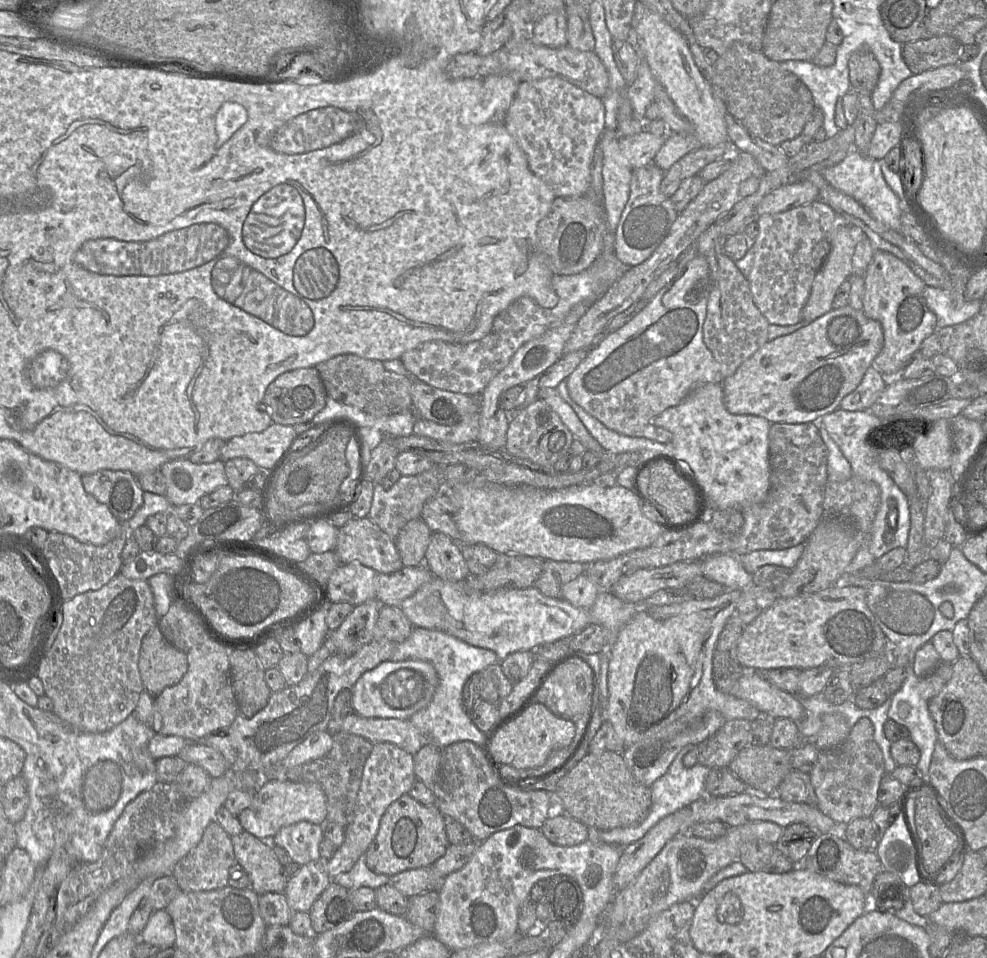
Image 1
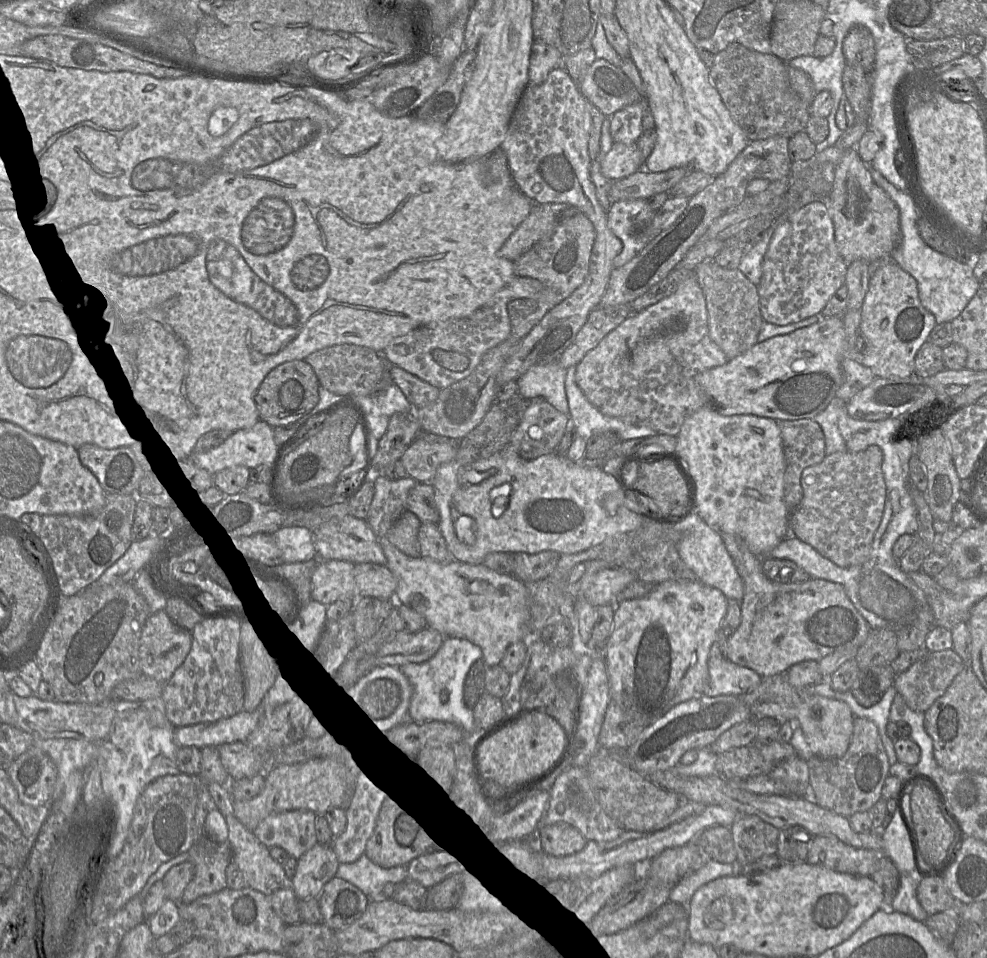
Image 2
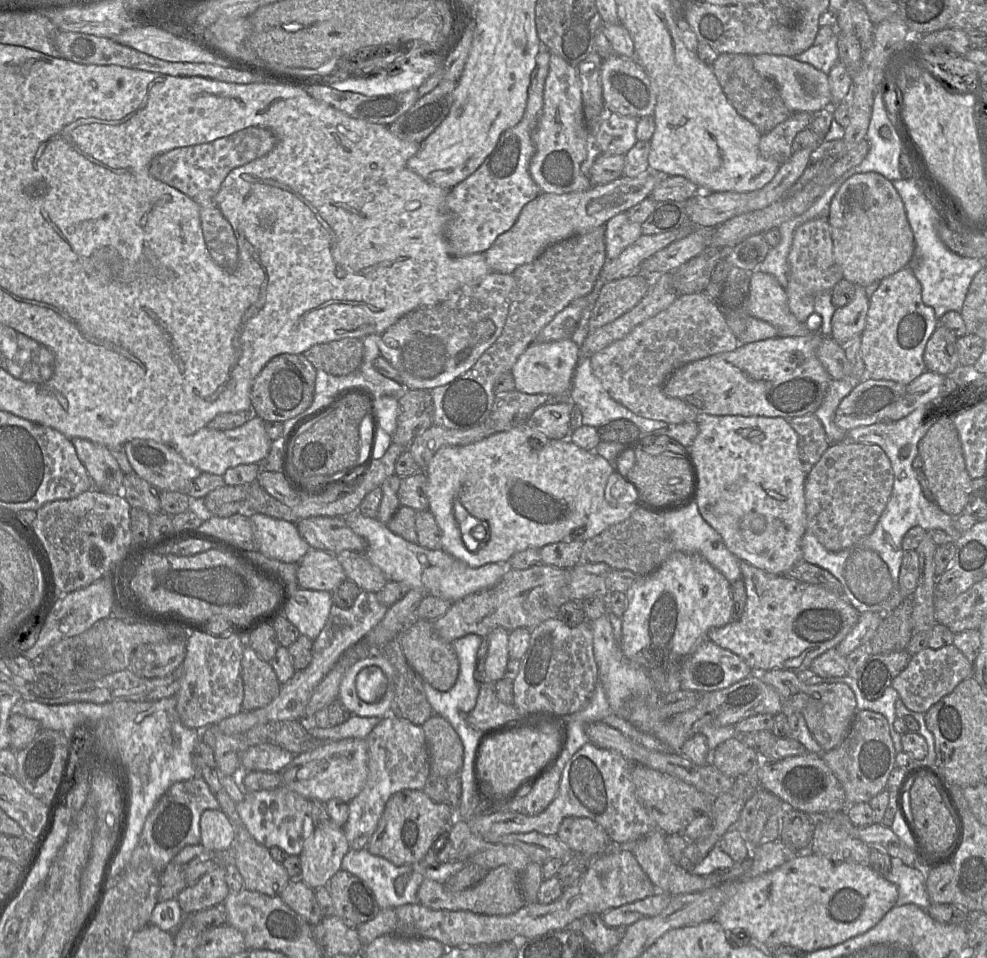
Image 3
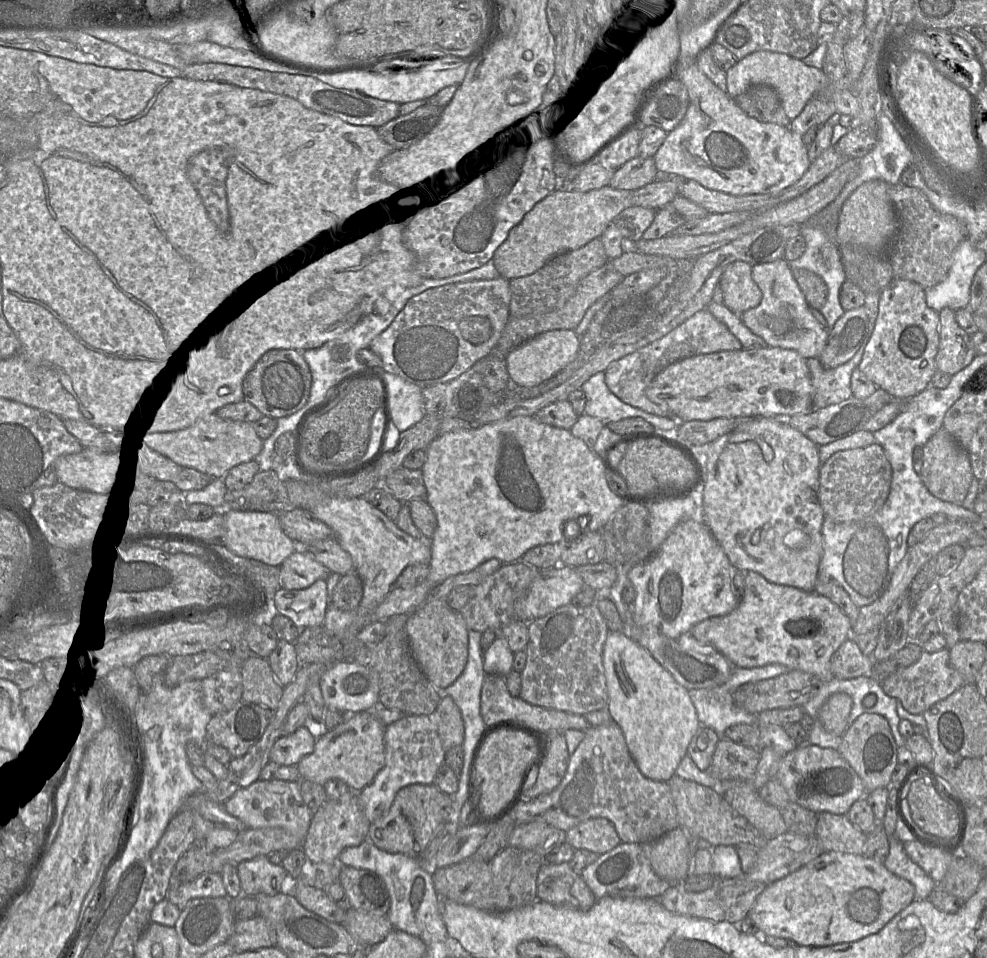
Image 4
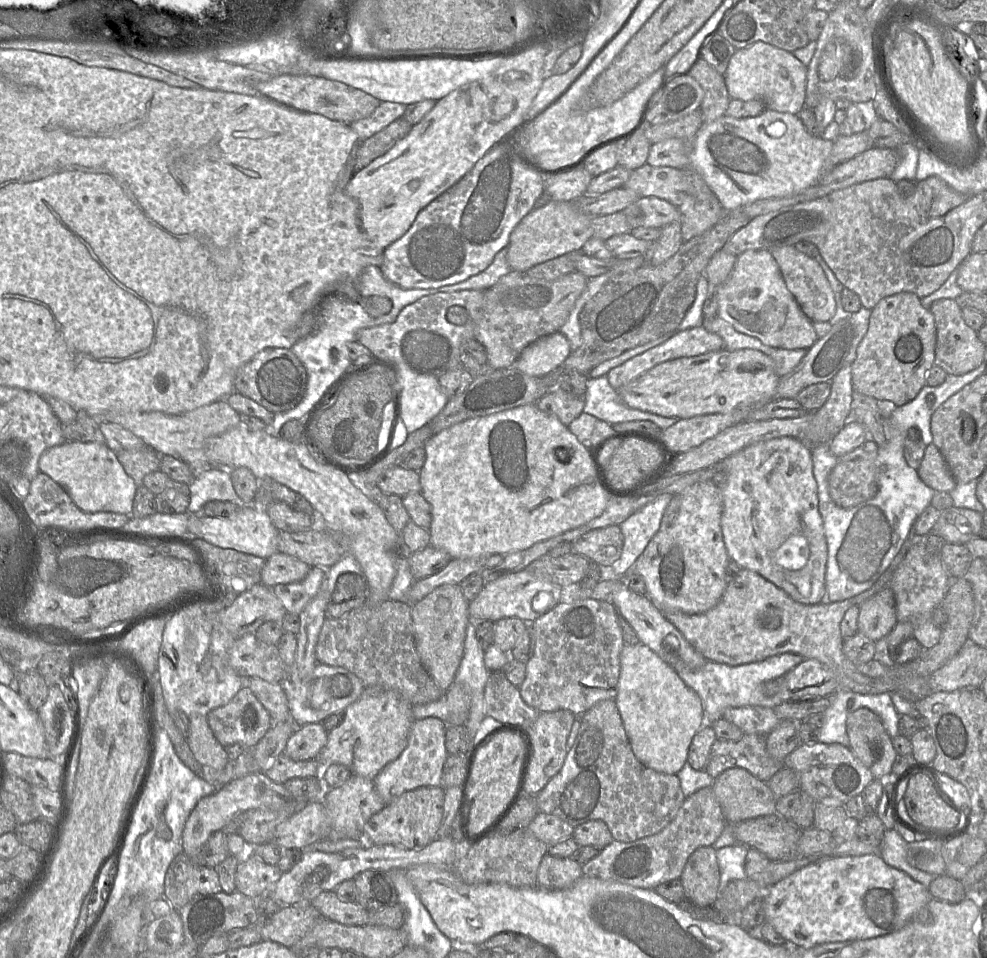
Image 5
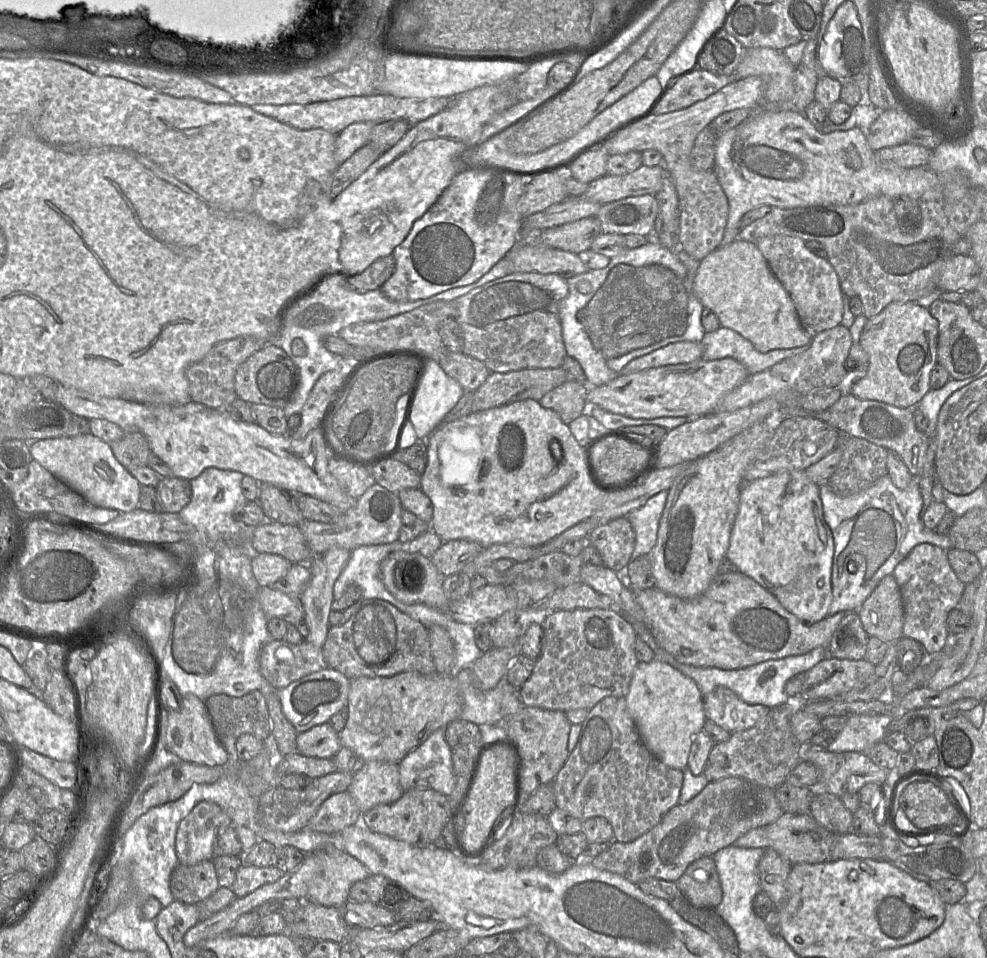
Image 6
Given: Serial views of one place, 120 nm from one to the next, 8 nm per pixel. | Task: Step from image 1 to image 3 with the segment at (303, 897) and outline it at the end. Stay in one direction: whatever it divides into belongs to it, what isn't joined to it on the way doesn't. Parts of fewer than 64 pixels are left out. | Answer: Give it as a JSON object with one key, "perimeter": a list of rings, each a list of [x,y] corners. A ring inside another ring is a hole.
{"perimeter":[[[328,819],[315,826],[299,854],[302,880],[316,890],[326,886],[331,877],[341,869],[341,861],[350,847],[342,827]]]}

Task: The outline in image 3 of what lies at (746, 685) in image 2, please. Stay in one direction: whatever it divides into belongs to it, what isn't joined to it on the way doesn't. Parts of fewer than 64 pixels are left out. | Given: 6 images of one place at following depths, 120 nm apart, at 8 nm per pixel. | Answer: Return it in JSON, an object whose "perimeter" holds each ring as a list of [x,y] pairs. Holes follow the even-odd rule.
{"perimeter":[[[704,640],[680,666],[681,690],[722,690],[748,678],[751,673],[751,667],[736,654]]]}

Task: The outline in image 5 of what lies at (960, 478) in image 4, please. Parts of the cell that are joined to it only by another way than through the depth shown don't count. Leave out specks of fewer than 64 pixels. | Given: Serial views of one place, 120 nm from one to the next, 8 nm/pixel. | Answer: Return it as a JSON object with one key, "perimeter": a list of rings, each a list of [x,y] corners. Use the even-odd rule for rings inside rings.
{"perimeter":[[[934,444],[926,447],[918,475],[934,491],[950,493],[957,485],[943,455]]]}

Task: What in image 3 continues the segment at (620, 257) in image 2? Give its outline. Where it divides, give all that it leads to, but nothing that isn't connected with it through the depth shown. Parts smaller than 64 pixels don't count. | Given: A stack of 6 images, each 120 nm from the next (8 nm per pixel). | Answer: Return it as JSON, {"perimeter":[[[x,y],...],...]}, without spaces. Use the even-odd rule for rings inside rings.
{"perimeter":[[[626,212],[612,217],[605,224],[606,255],[612,260],[642,235],[642,224],[630,221]]]}

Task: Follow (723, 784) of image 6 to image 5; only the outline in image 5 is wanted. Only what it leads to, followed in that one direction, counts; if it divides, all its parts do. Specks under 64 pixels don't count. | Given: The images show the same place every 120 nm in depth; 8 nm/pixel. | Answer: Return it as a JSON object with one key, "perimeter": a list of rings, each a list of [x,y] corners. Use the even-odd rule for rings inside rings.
{"perimeter":[[[712,786],[702,788],[685,798],[674,819],[660,832],[633,842],[614,840],[601,853],[582,865],[584,876],[615,881],[637,888],[655,889],[670,880],[679,879],[692,853],[702,846],[712,846],[727,825]]]}

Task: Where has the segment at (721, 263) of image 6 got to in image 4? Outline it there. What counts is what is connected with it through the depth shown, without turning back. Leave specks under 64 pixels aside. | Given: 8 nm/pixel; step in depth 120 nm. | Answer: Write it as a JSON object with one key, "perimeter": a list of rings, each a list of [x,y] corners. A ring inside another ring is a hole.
{"perimeter":[[[785,259],[752,266],[752,278],[762,292],[761,302],[740,314],[742,322],[769,347],[796,351],[803,358],[818,358],[824,350],[829,330],[814,318]]]}

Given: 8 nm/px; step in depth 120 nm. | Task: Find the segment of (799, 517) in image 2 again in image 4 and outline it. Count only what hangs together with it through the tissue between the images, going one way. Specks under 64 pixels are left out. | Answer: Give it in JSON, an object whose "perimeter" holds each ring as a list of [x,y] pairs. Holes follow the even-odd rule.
{"perimeter":[[[873,443],[869,446],[843,450],[834,453],[819,469],[818,498],[824,518],[838,523],[852,523],[865,520],[874,515],[886,502],[892,481],[892,468],[883,448]]]}

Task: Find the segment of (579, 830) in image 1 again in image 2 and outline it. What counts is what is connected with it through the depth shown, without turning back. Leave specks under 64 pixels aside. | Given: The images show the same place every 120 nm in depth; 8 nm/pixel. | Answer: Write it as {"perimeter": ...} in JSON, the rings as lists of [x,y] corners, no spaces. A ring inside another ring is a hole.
{"perimeter":[[[562,821],[544,826],[537,832],[537,837],[542,849],[552,856],[575,853],[588,842],[577,828]]]}

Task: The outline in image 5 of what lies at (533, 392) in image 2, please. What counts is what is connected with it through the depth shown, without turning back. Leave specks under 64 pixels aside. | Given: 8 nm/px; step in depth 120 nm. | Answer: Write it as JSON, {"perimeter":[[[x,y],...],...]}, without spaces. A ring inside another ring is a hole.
{"perimeter":[[[558,331],[528,345],[512,367],[529,376],[543,377],[559,368],[571,352],[569,341]]]}

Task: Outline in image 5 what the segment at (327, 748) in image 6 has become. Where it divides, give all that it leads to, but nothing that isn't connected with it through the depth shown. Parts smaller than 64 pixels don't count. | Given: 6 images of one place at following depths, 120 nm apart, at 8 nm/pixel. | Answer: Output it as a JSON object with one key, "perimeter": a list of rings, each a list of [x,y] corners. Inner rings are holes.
{"perimeter":[[[322,723],[304,724],[295,729],[283,753],[295,761],[317,759],[327,744],[327,735]]]}

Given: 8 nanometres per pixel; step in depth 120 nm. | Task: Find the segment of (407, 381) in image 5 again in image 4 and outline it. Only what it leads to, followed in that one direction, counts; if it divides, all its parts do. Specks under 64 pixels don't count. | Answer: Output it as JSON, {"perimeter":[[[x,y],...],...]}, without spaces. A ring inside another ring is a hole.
{"perimeter":[[[381,371],[386,387],[385,408],[388,421],[402,433],[420,422],[425,416],[422,388],[401,377]]]}

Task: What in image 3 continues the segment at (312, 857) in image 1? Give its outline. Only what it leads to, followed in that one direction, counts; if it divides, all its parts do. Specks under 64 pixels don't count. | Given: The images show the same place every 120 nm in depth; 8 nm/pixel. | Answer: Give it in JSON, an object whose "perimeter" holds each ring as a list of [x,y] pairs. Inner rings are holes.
{"perimeter":[[[279,786],[271,790],[245,792],[236,811],[251,837],[267,849],[279,847],[288,856],[299,856],[315,828],[309,811],[309,800]]]}

